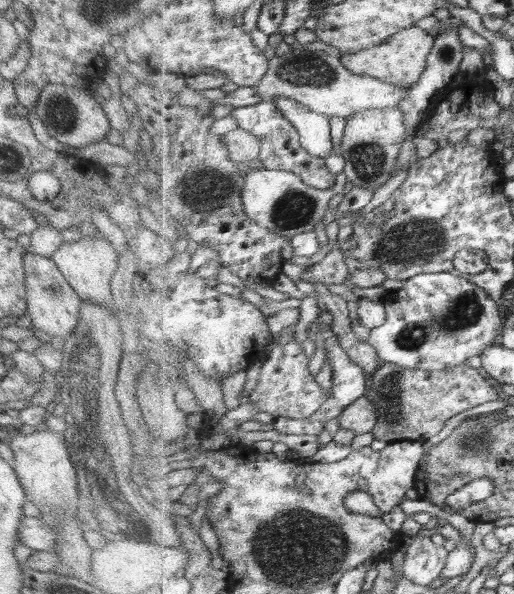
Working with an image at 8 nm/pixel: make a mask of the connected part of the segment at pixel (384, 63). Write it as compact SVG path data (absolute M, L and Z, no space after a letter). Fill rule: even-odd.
M413 27L397 32L385 44L379 44L379 47L344 54L340 56L340 59L351 72L358 73L361 76L372 76L383 82L399 85L401 88L411 88L425 72L428 65L428 56L435 45L435 40L435 35L431 36L425 30Z

